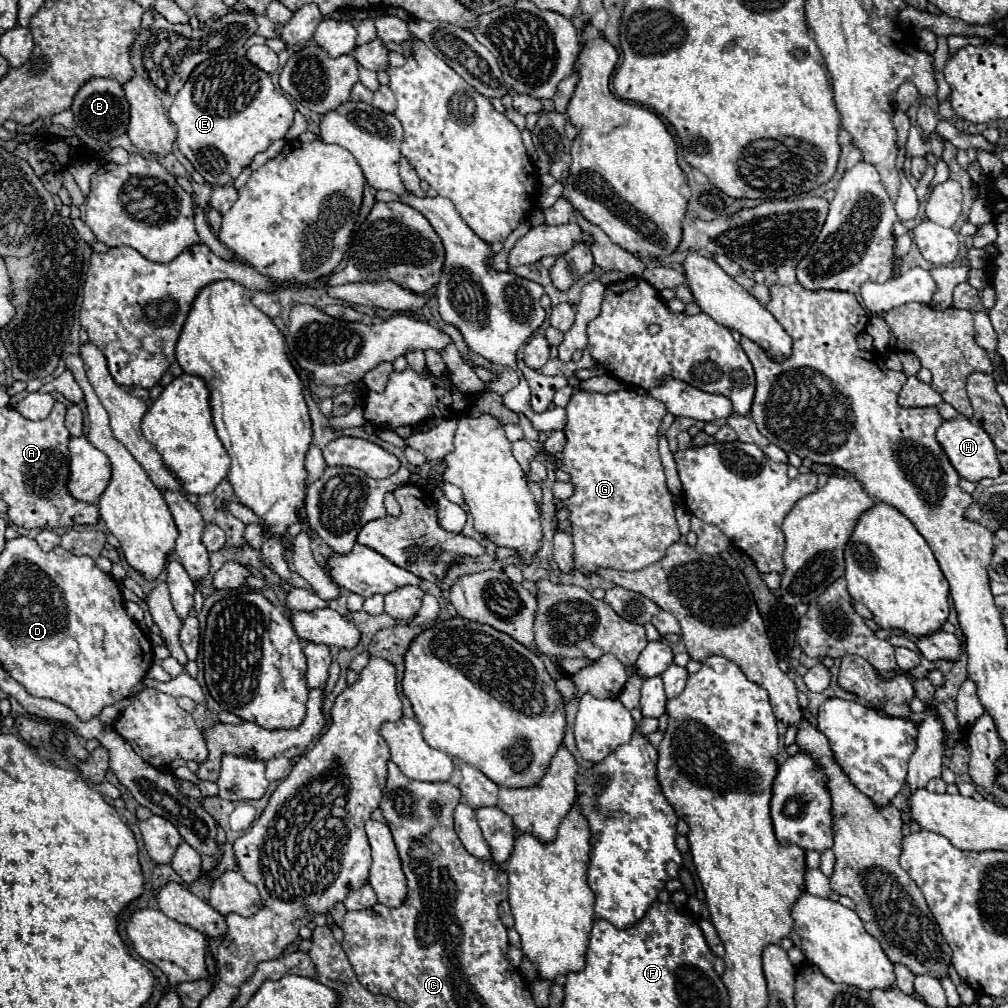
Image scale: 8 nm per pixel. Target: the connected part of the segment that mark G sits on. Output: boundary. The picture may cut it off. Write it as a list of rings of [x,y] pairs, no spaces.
[[[622,389],[610,395],[578,391],[572,395],[566,405],[568,423],[564,427],[566,447],[558,453],[562,461],[556,465],[572,475],[570,483],[574,485],[574,495],[566,499],[572,521],[572,539],[574,539],[574,563],[582,573],[594,573],[598,567],[610,567],[620,571],[640,571],[660,557],[664,549],[680,539],[680,531],[674,517],[674,501],[666,487],[664,467],[658,455],[660,423],[664,419],[666,405],[650,395],[638,395],[630,389]]]

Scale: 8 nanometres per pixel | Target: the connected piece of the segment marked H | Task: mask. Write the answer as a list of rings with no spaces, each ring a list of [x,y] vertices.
[[[956,417],[956,419],[944,421],[936,431],[936,441],[942,445],[952,467],[958,471],[958,475],[962,479],[978,483],[984,477],[998,477],[1002,473],[992,439],[988,437],[988,433],[982,427],[972,425],[966,417]]]

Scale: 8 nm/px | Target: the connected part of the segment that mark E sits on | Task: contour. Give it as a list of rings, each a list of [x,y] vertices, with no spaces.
[[[220,53],[202,61],[186,85],[178,91],[170,111],[170,119],[178,127],[178,147],[186,155],[186,159],[194,165],[194,169],[206,179],[210,185],[228,185],[232,183],[244,167],[248,167],[256,153],[266,151],[274,139],[282,139],[292,125],[294,107],[290,101],[274,87],[270,75],[250,63],[244,55],[238,53]]]

